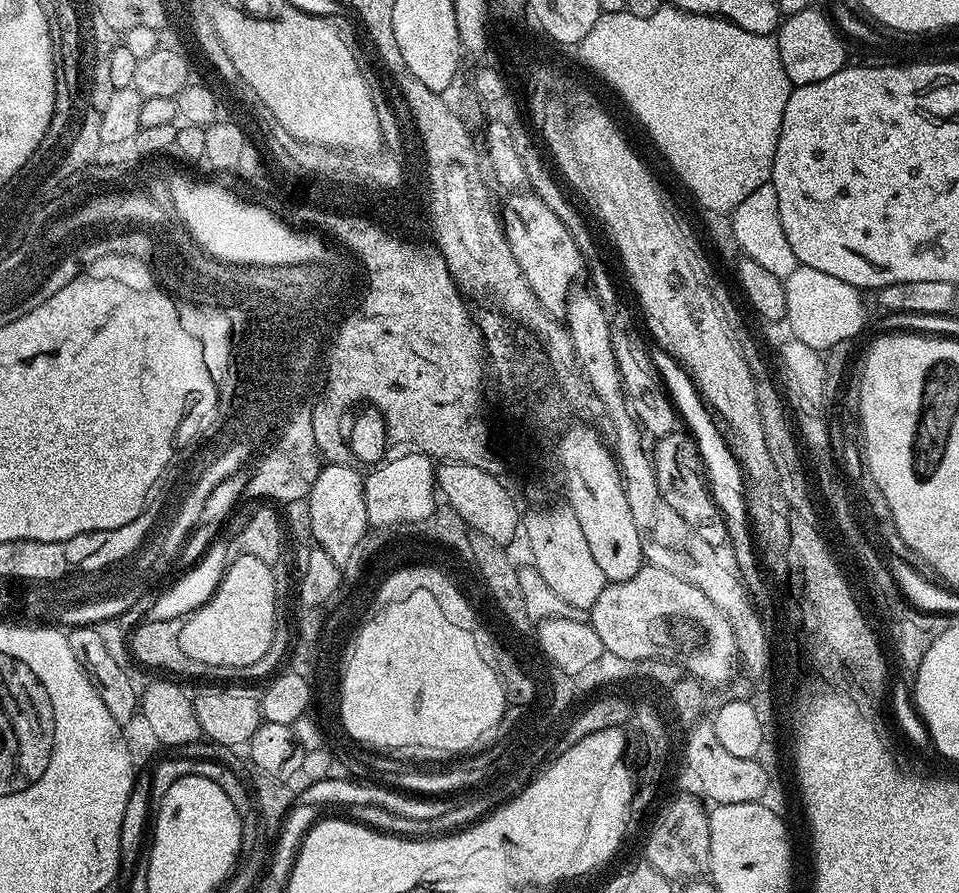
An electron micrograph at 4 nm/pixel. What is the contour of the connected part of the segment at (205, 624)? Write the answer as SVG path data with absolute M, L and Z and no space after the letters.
M238 557L233 559L227 565L224 576L221 578L221 582L212 597L181 623L180 645L182 646L182 651L190 654L190 658L194 658L194 662L206 662L210 666L250 666L250 662L263 661L266 650L272 644L272 641L276 639L276 626L278 623L278 617L276 617L276 576L272 571L274 571L273 565L262 562L261 559L252 557Z

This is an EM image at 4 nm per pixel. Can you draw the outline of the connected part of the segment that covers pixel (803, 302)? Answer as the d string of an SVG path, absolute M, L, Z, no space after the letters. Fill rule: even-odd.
M799 266L786 280L786 324L792 327L791 335L821 350L833 348L838 342L854 338L864 328L864 300L861 289L822 274L813 268Z

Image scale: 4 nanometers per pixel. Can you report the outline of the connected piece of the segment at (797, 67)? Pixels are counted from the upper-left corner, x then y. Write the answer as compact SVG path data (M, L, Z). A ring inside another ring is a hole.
M807 8L798 10L798 14L793 16L784 16L775 33L774 39L782 58L782 66L786 70L786 78L793 86L822 82L822 78L830 78L830 74L838 74L838 70L846 67L847 60L844 59L848 52L844 49L844 40L829 13L824 13L822 8Z

